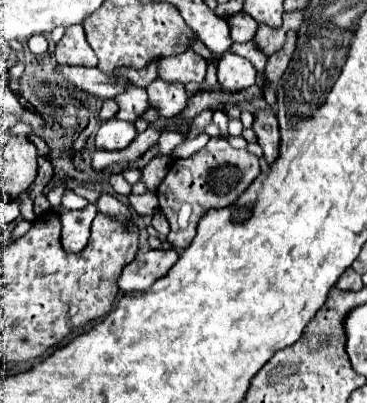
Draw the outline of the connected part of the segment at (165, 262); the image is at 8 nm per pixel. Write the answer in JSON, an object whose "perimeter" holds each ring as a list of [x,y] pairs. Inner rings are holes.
{"perimeter":[[[150,249],[146,253],[138,253],[136,259],[128,267],[124,267],[118,285],[124,293],[146,291],[176,261],[178,261],[176,249]]]}

